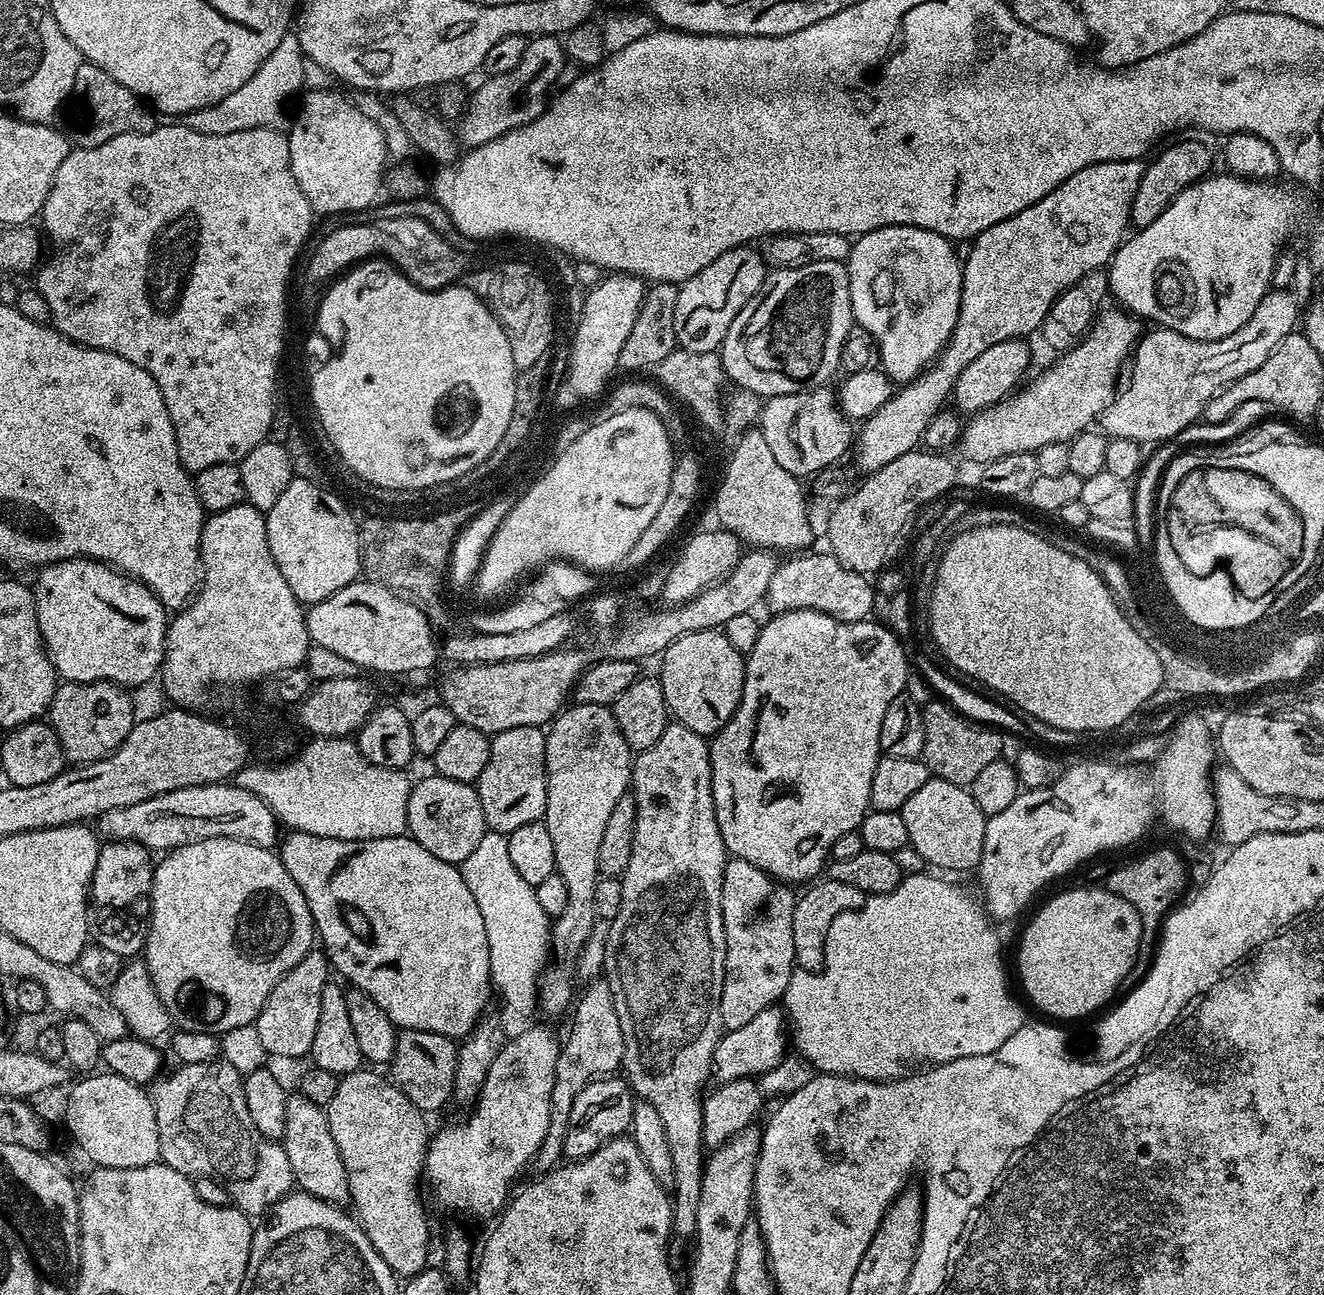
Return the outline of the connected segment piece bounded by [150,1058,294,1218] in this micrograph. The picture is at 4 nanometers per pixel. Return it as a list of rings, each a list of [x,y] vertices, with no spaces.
[[[217,1058],[208,1064],[180,1064],[177,1069],[173,1076],[161,1075],[150,1088],[154,1118],[158,1122],[160,1160],[183,1176],[214,1178],[228,1191],[231,1203],[241,1212],[252,1218],[263,1217],[266,1210],[275,1208],[294,1188],[290,1158],[286,1158],[283,1143],[267,1140],[258,1126],[254,1126],[250,1110],[246,1110],[244,1077],[234,1066]]]

